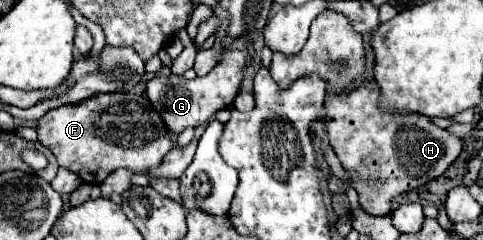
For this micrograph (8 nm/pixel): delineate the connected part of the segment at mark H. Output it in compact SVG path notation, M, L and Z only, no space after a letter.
M365 80L347 94L329 94L325 98L323 122L329 144L337 152L349 184L359 192L361 210L371 216L389 214L395 196L441 176L463 148L457 136L437 128L421 114L381 112L379 88L373 80Z

